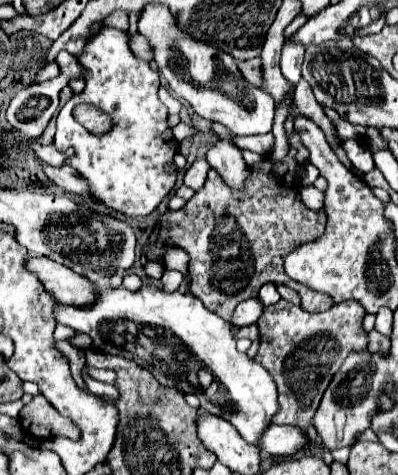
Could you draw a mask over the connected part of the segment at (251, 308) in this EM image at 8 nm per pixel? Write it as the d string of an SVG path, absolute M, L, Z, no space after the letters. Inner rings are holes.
M245 299L233 311L233 317L229 319L229 325L237 327L237 329L245 327L245 325L253 325L261 317L261 311L263 311L263 305L261 305L259 299Z

